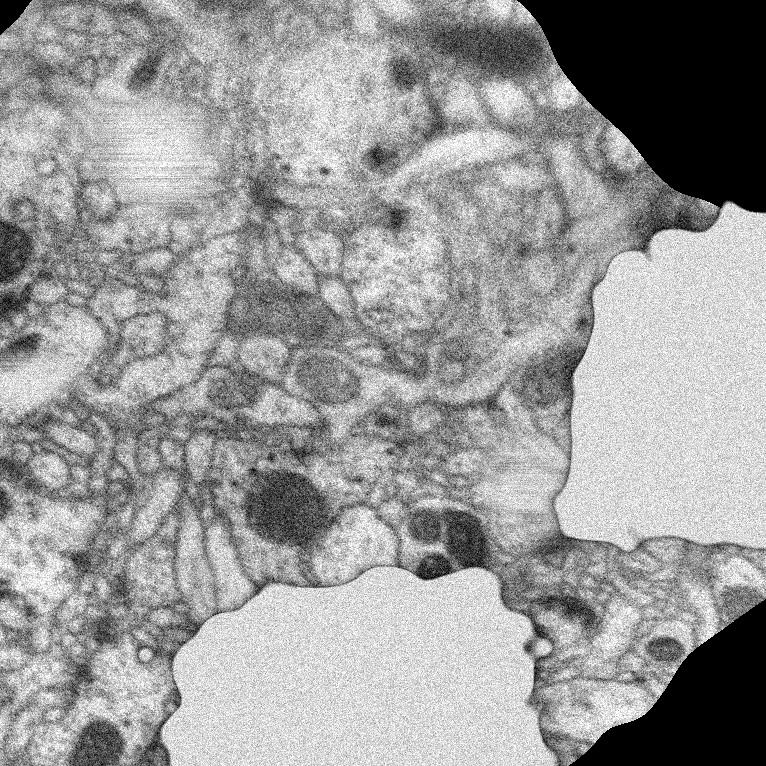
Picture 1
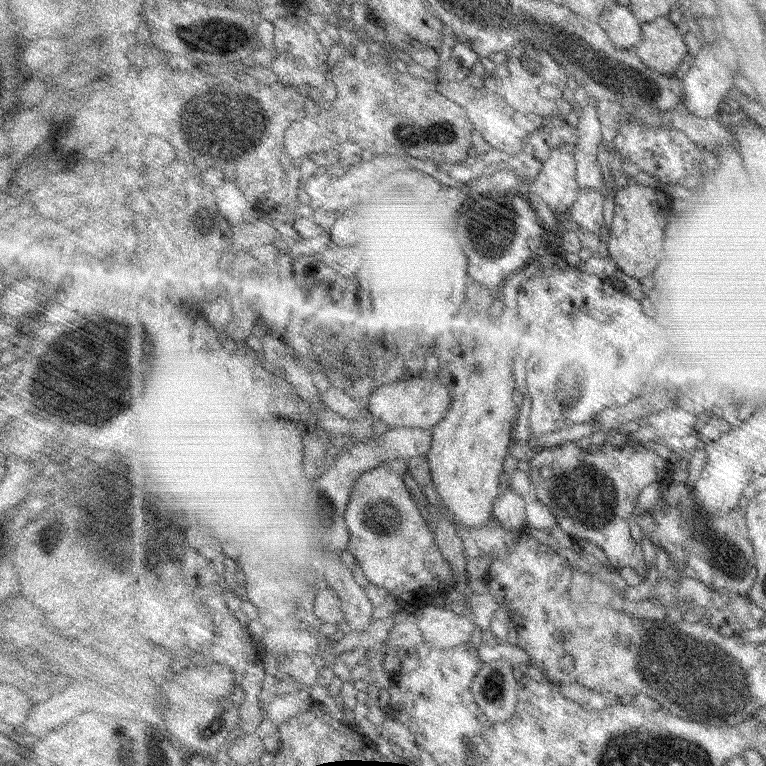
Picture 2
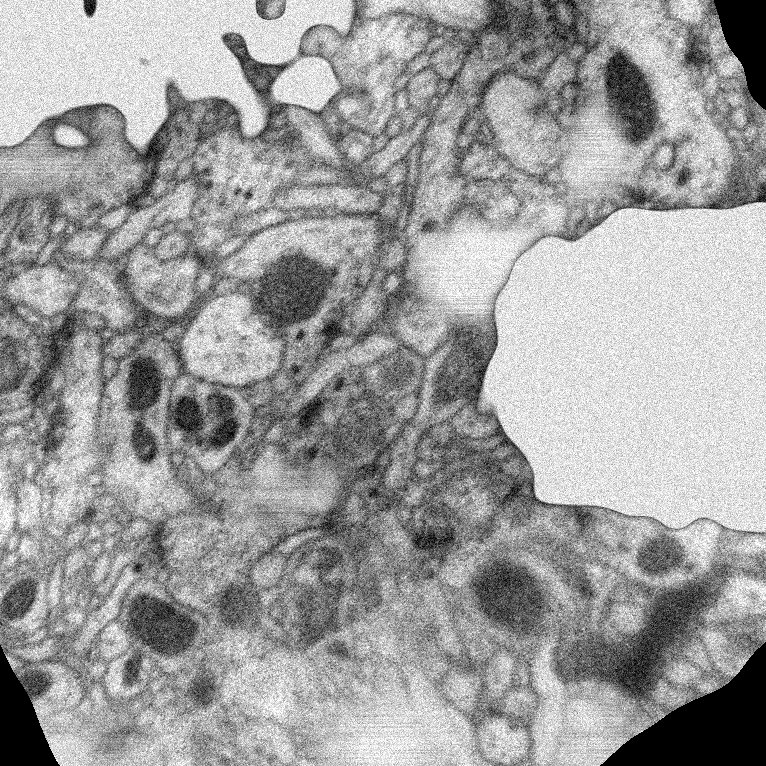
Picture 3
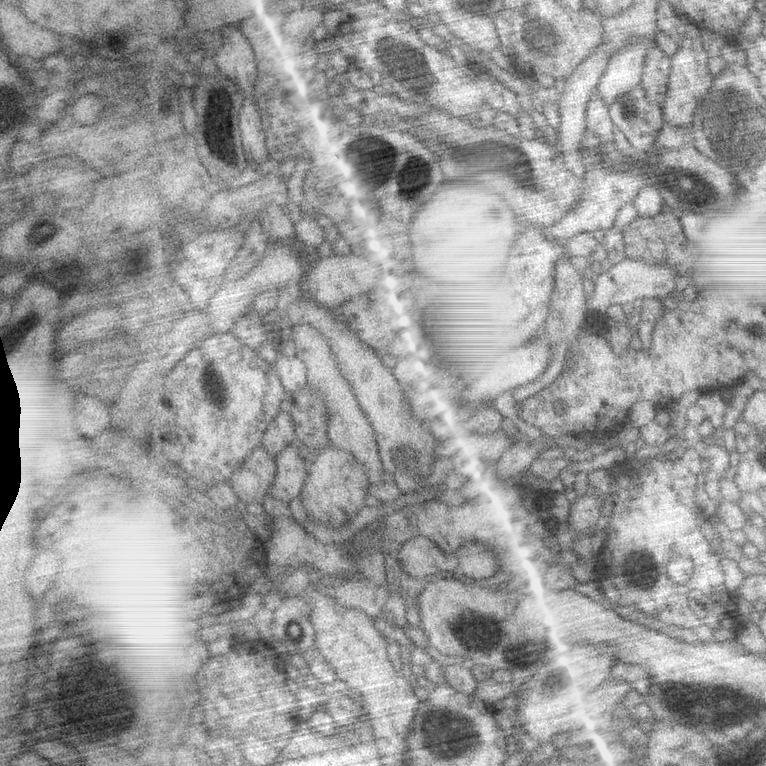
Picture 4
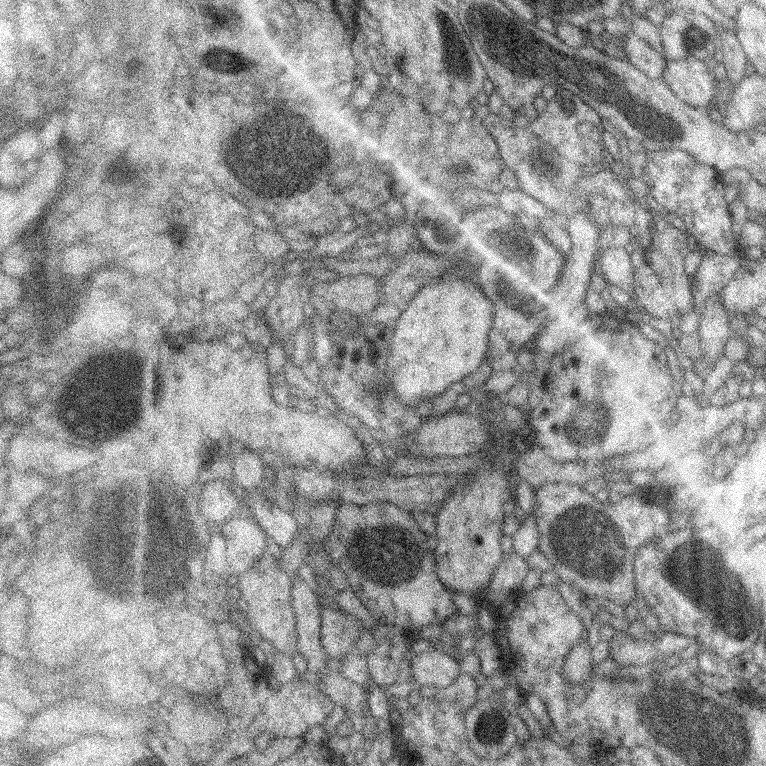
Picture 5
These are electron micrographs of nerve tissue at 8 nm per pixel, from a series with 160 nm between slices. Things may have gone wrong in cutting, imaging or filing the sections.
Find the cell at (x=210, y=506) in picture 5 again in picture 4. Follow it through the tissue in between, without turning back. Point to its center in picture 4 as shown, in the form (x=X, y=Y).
(x=254, y=480)

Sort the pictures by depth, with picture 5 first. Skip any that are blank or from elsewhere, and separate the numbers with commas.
5, 2, 3, 1, 4

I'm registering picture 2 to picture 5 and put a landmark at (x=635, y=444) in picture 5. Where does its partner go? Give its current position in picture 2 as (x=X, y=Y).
(x=627, y=393)

